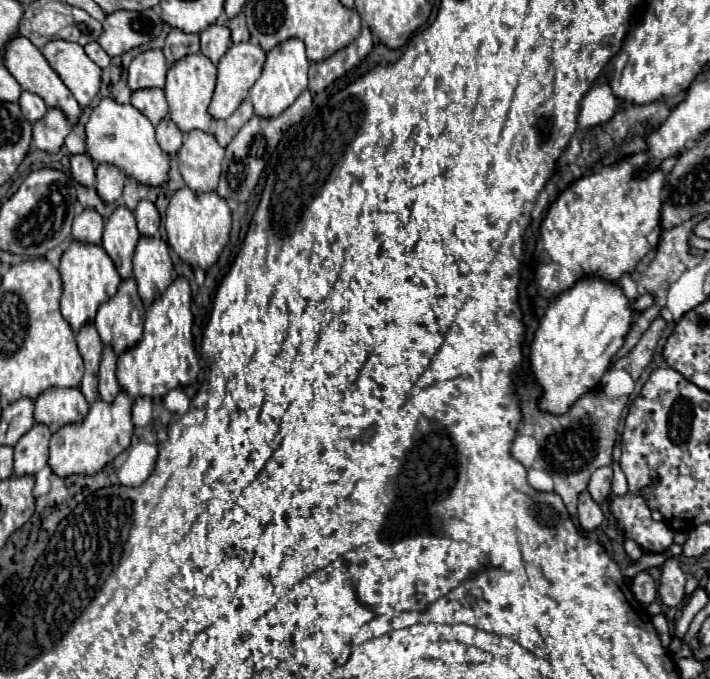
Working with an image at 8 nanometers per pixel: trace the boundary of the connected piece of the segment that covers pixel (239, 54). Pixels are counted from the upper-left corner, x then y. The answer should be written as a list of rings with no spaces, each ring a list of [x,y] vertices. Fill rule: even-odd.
[[[244,42],[244,44],[232,44],[228,48],[228,52],[224,54],[224,58],[218,64],[218,82],[216,82],[216,92],[212,96],[212,104],[208,108],[210,116],[220,120],[220,118],[228,118],[248,96],[248,90],[254,86],[254,82],[260,78],[262,68],[266,62],[266,52],[260,46],[252,46],[252,42]]]

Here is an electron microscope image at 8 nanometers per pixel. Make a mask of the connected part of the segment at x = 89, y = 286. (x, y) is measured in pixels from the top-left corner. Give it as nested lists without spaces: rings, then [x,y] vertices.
[[[72,240],[68,250],[62,254],[58,270],[60,270],[62,282],[64,282],[64,292],[62,292],[62,300],[60,300],[62,316],[70,324],[70,328],[74,332],[78,332],[82,326],[94,322],[96,310],[100,308],[100,304],[108,302],[116,294],[122,278],[118,276],[110,256],[102,250],[102,246],[80,244],[76,240]]]

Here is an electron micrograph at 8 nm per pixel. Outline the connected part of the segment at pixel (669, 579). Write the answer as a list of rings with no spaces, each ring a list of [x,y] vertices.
[[[668,556],[664,560],[664,568],[662,568],[662,578],[660,578],[660,600],[664,606],[678,606],[684,598],[684,584],[686,584],[686,576],[680,568],[678,558]]]

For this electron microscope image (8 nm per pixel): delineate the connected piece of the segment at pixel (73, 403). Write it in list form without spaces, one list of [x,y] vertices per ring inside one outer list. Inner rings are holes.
[[[78,388],[74,390],[46,390],[36,402],[34,422],[38,424],[80,424],[88,414],[88,402]]]

